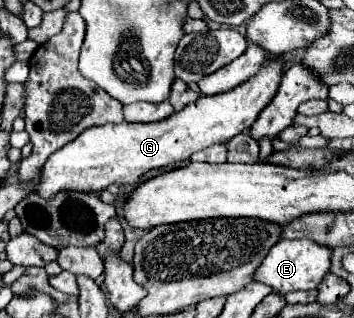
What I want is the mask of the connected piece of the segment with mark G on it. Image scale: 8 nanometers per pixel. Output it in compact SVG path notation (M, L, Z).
M270 60L254 78L250 78L250 82L216 96L200 96L196 102L190 102L184 110L168 116L166 120L150 124L120 122L86 128L76 140L56 150L46 160L38 180L24 182L22 186L46 200L54 198L62 190L100 194L112 184L136 186L146 172L182 166L194 152L200 152L212 144L228 142L242 130L250 128L260 110L274 98L280 78L282 62Z

